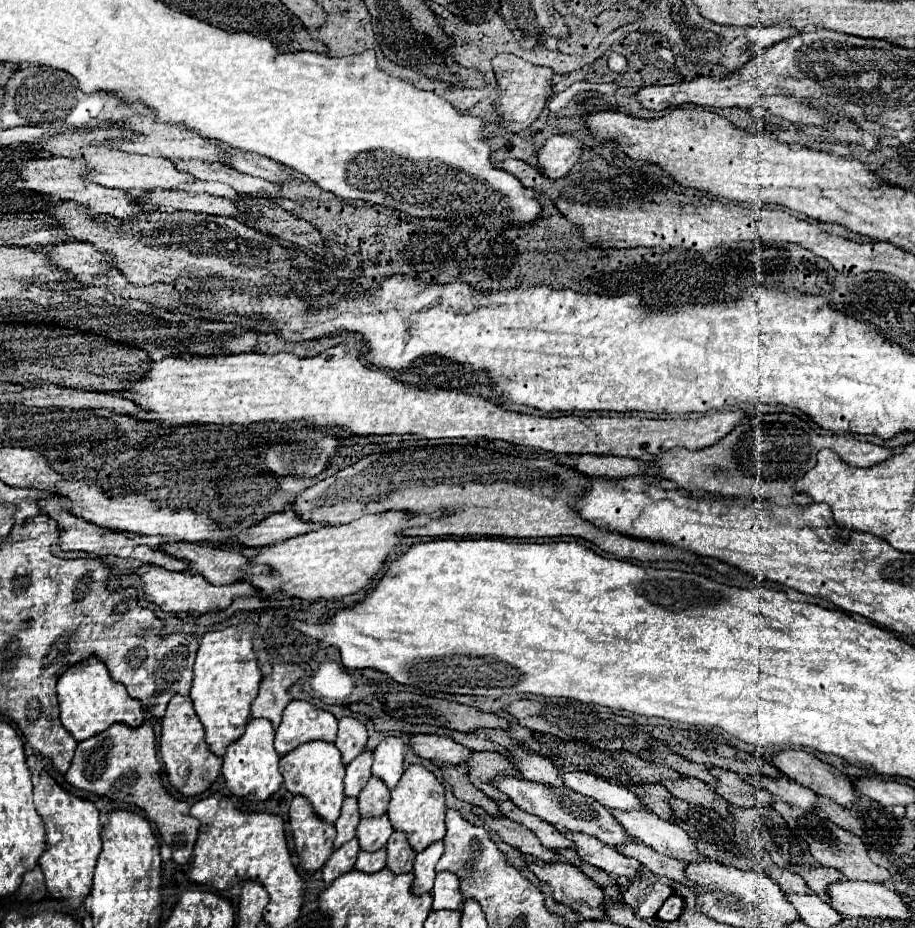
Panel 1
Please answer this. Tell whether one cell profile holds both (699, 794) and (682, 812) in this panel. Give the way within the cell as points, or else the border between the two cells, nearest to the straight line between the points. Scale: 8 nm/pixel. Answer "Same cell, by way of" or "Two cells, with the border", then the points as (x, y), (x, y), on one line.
Two cells, with the border (672, 797), (680, 798), (692, 805), (704, 806), (714, 810), (723, 818), (731, 821)

